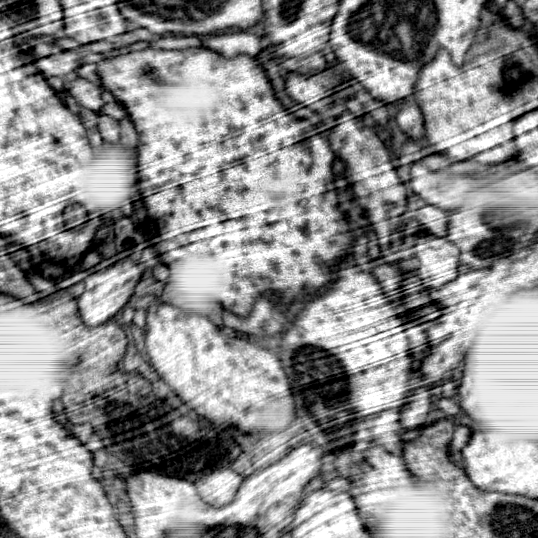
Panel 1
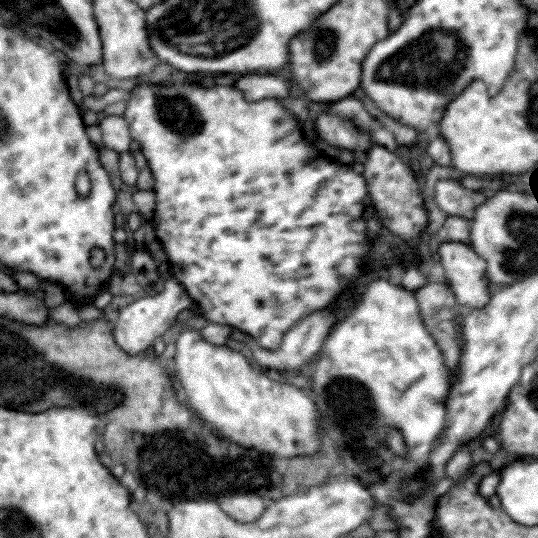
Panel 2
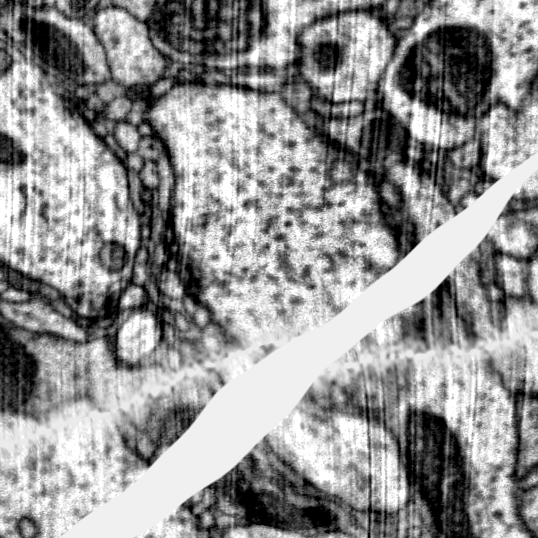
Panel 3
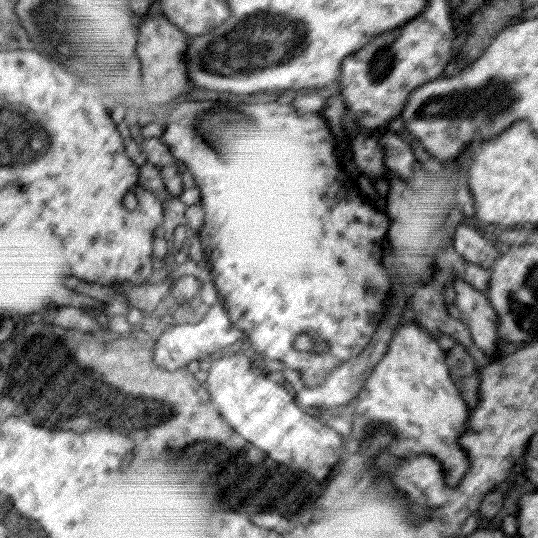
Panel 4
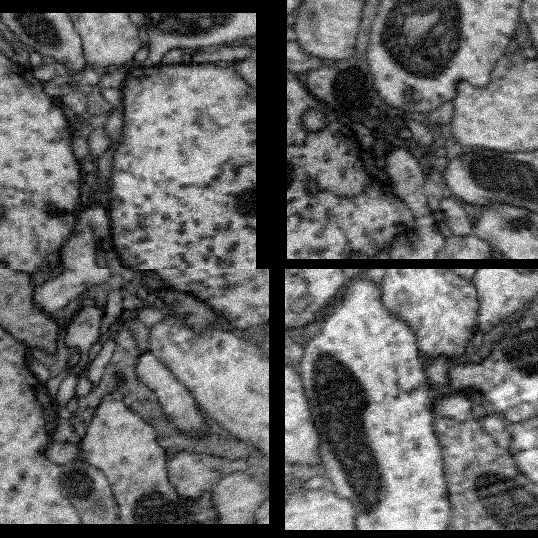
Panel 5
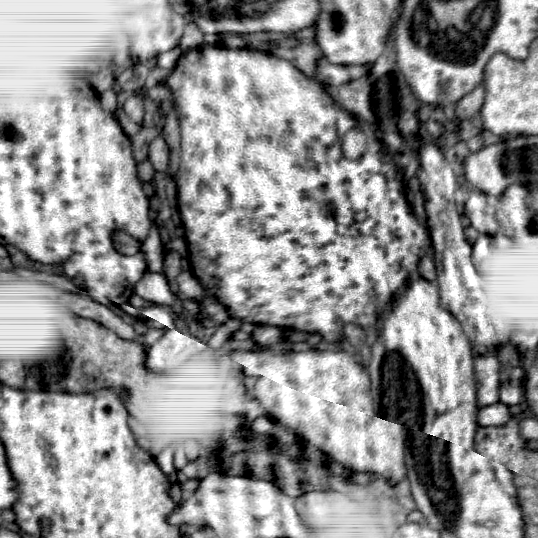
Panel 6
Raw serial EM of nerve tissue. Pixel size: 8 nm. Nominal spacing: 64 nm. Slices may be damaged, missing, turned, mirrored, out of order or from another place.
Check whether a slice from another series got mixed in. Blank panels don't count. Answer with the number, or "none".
none

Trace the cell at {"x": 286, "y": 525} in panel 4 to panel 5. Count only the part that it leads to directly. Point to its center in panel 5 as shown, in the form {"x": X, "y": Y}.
{"x": 192, "y": 475}

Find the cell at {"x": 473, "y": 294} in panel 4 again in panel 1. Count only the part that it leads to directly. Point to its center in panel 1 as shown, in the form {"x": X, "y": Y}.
{"x": 439, "y": 257}

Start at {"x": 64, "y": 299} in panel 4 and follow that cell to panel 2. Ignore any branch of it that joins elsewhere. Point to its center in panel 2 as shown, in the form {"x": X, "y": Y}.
{"x": 6, "y": 284}

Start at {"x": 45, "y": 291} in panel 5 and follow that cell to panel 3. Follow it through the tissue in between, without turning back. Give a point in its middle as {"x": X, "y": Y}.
{"x": 140, "y": 334}

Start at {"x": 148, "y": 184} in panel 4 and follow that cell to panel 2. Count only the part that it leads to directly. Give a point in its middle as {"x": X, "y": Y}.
{"x": 110, "y": 158}

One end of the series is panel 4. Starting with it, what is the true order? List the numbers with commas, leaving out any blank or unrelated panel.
4, 2, 1, 3, 6, 5

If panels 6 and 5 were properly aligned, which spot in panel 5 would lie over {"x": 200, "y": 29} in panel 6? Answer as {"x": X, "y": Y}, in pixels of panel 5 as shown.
{"x": 150, "y": 44}

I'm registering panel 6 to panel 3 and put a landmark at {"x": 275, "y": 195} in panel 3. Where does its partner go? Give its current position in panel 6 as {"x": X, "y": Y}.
{"x": 294, "y": 177}

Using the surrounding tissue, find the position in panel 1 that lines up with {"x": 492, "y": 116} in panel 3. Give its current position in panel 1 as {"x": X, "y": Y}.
{"x": 438, "y": 73}

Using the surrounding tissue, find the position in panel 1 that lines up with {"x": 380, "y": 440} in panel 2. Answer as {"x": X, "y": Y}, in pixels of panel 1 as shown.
{"x": 343, "y": 400}

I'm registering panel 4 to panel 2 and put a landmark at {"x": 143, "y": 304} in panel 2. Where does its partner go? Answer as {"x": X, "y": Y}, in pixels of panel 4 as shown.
{"x": 180, "y": 330}

